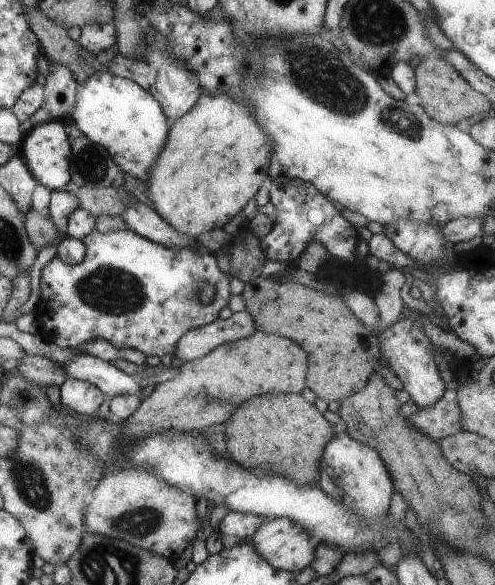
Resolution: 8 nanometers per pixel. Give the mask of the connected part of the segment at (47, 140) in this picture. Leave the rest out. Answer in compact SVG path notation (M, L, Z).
M51 119L46 122L37 124L28 130L17 150L23 156L31 175L39 186L51 191L61 191L72 186L69 162L71 145L68 143L65 127L59 121Z

